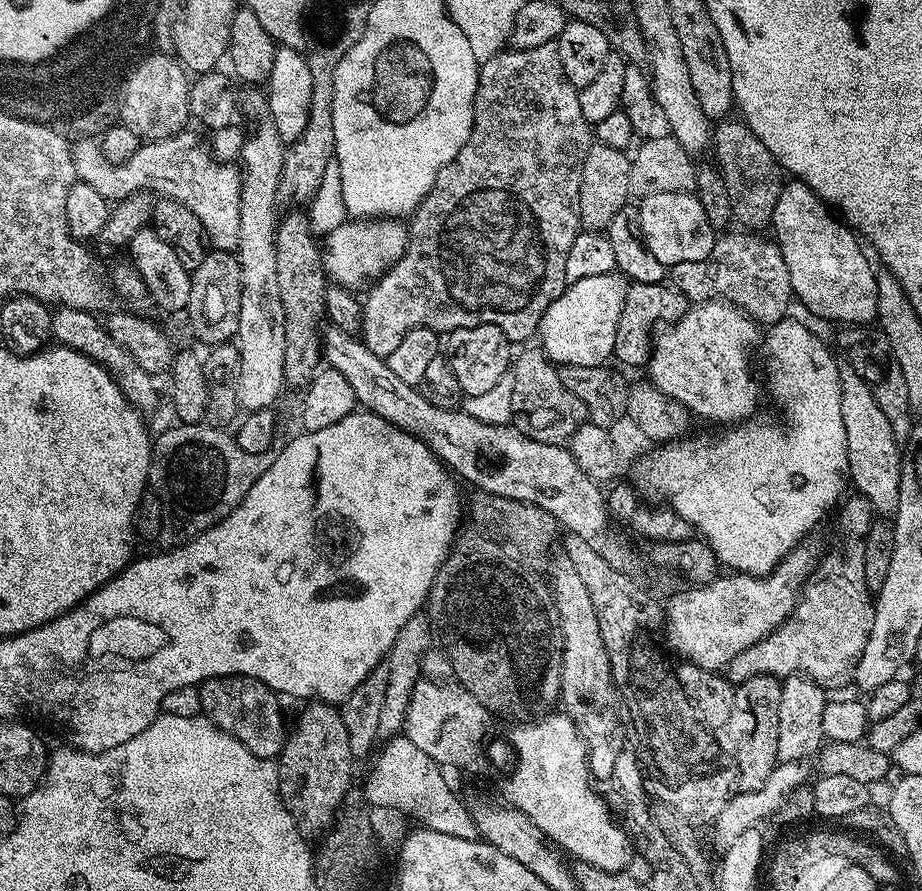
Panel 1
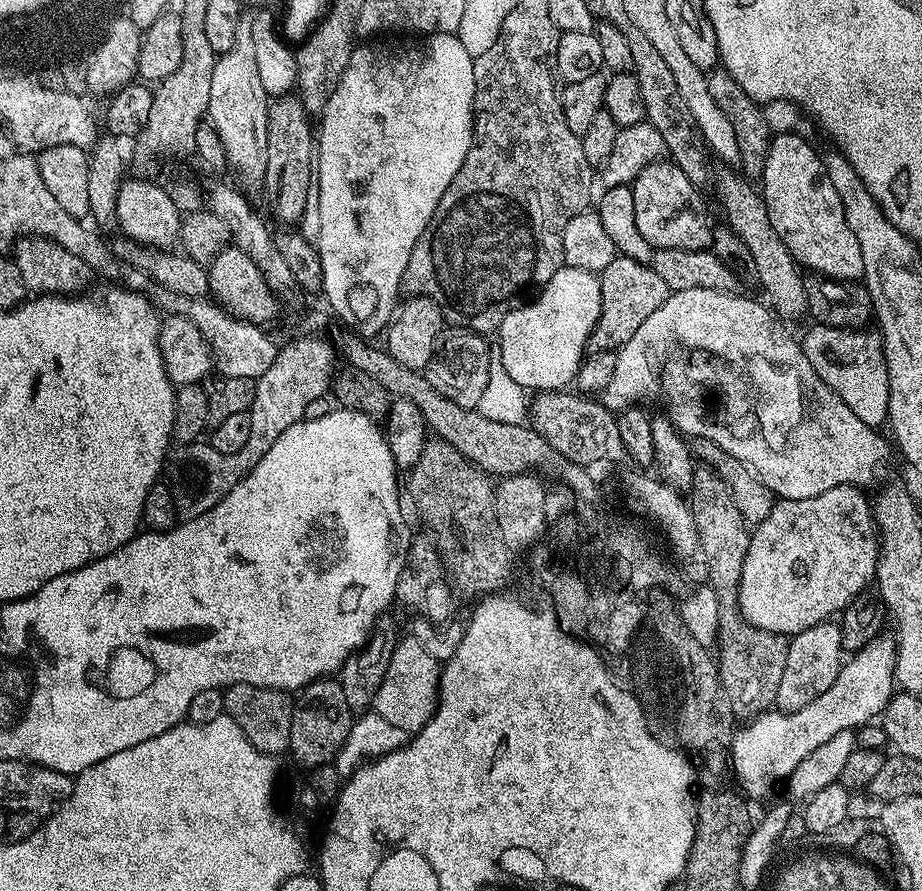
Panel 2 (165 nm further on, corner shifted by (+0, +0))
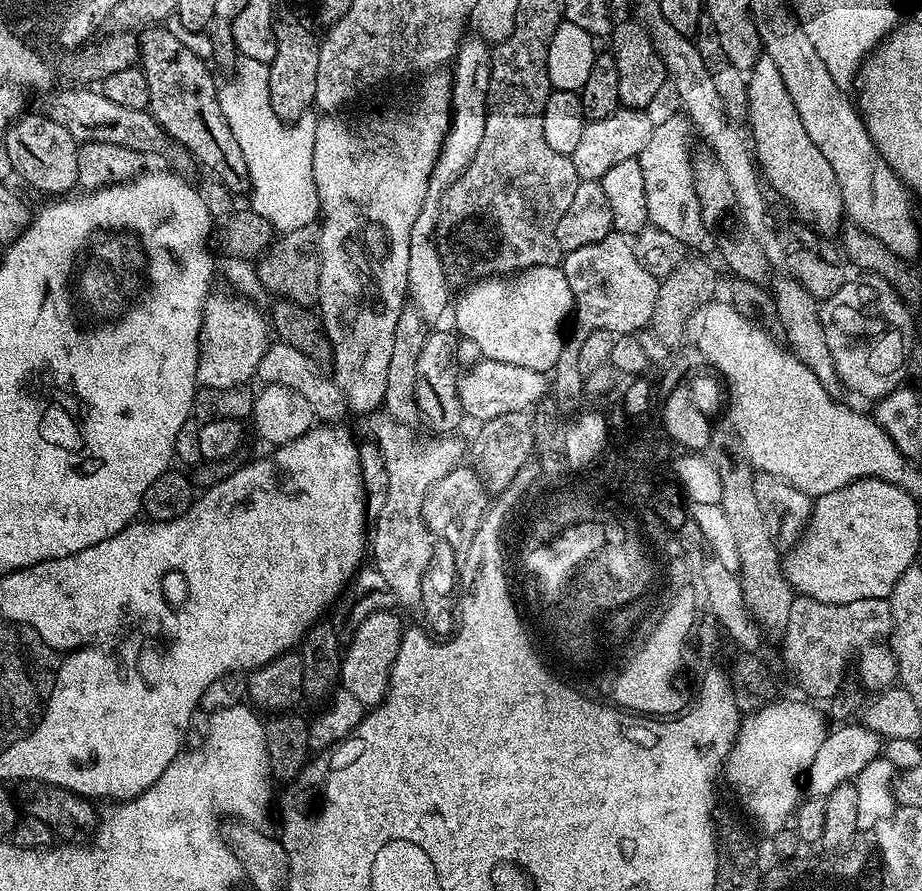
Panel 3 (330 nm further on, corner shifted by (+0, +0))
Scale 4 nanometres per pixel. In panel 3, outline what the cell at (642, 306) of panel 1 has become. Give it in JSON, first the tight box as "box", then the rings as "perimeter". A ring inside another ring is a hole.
{"box":[562,231,660,334],"perimeter":[[[613,231],[602,242],[578,246],[562,260],[562,271],[572,291],[574,320],[581,333],[610,330],[617,334],[636,334],[652,323],[654,302],[660,280],[634,258],[631,239]]]}

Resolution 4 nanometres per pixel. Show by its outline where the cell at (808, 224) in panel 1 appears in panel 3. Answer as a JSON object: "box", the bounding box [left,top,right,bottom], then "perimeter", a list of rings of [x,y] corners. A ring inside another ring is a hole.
{"box":[746,54,846,238],"perimeter":[[[763,54],[757,56],[747,78],[746,124],[747,127],[752,127],[750,148],[760,176],[771,191],[773,188],[796,211],[801,225],[811,228],[824,238],[828,238],[831,232],[839,233],[846,217],[838,178],[834,178],[834,169],[830,167],[830,162],[826,162],[822,150],[814,146],[810,134],[806,134],[802,127],[802,118],[798,118],[798,110],[794,110],[794,102],[782,82],[782,74],[778,74],[778,66],[774,66],[774,58]]]}

